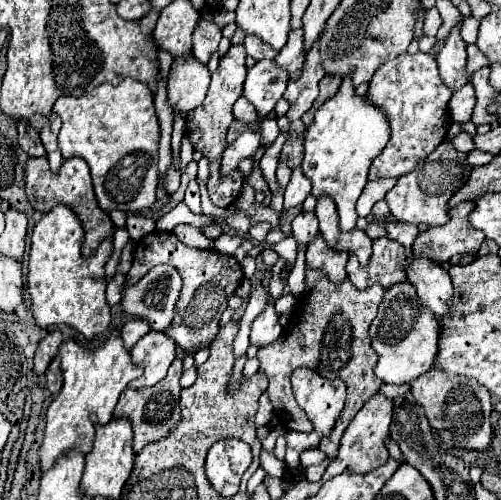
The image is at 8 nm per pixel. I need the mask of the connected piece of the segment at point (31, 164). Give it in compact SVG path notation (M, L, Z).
M46 156L28 158L26 170L24 170L24 188L26 188L26 196L28 196L30 204L38 212L48 212L56 204L66 204L76 212L76 216L80 218L80 222L84 226L84 244L82 244L84 256L90 256L98 248L98 244L104 240L104 236L114 234L114 224L112 224L110 216L104 210L100 210L100 206L94 198L90 170L88 170L88 164L82 158L64 160L56 174L50 172Z

